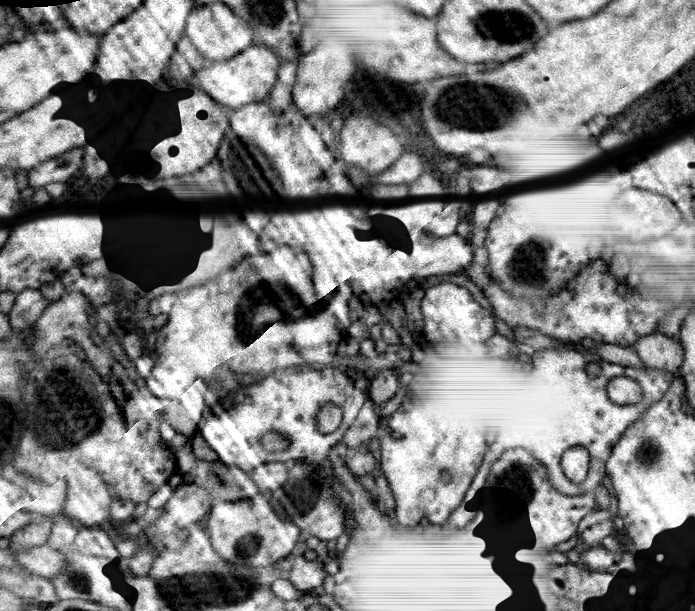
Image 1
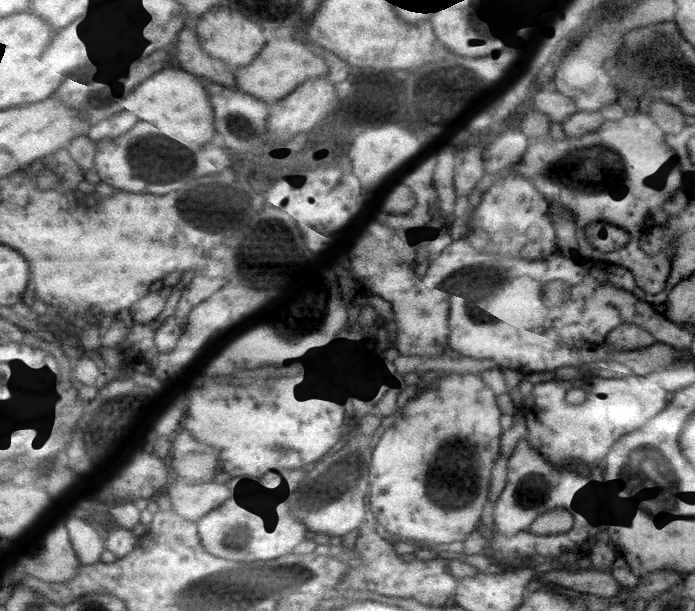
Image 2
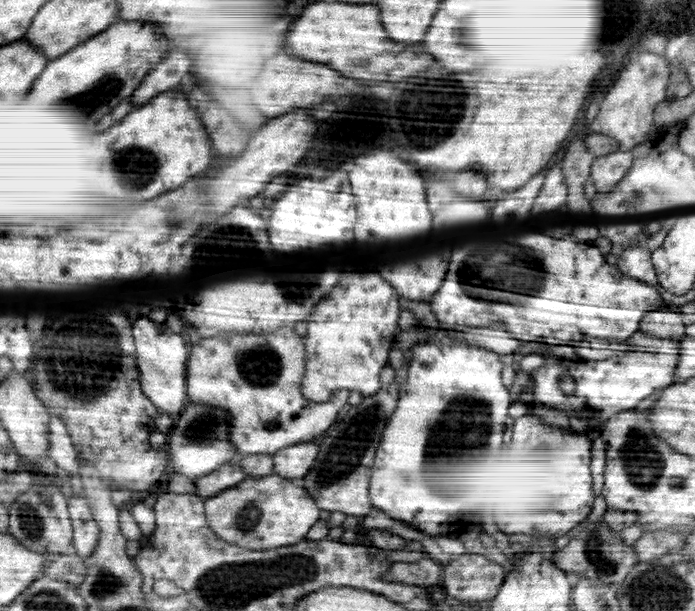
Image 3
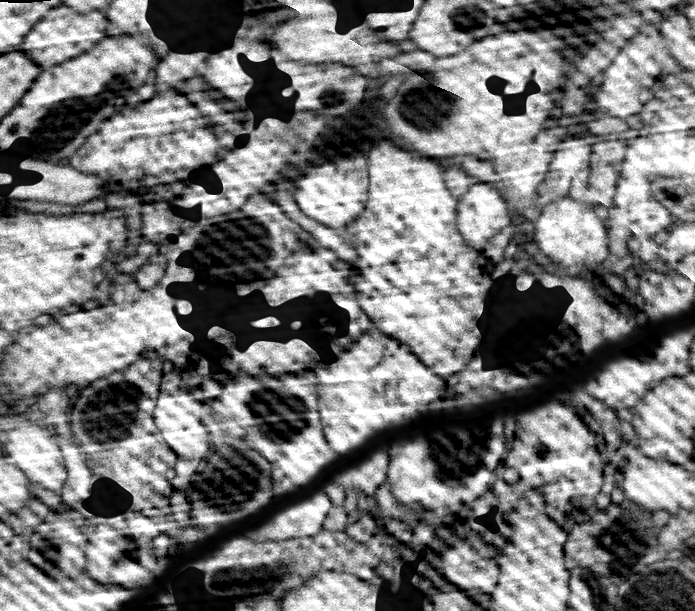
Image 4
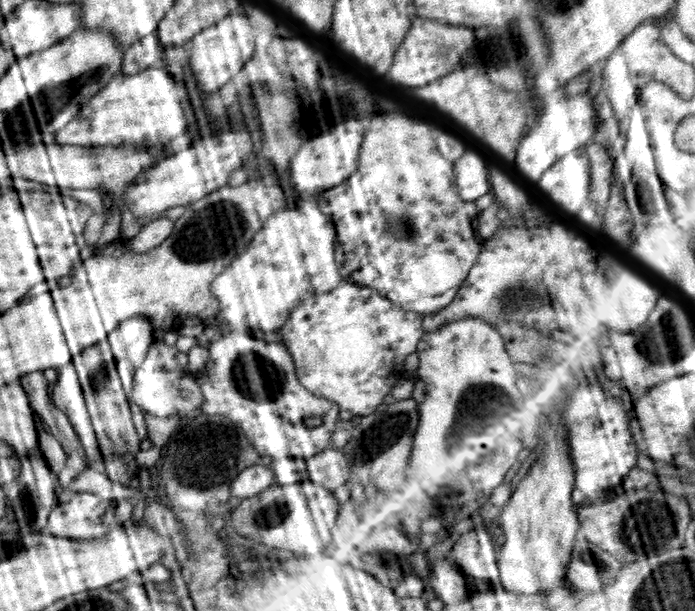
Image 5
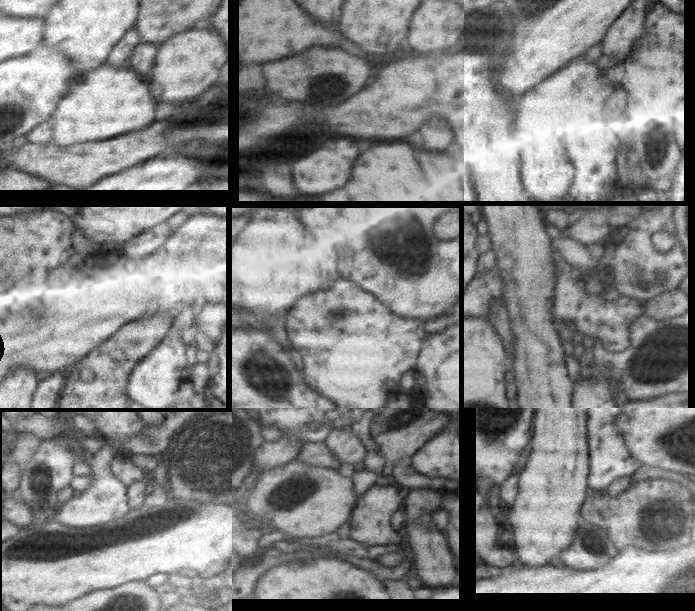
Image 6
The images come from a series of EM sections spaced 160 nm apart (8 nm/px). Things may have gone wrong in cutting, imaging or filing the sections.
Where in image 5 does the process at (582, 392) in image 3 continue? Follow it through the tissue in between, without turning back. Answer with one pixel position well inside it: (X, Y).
(694, 338)

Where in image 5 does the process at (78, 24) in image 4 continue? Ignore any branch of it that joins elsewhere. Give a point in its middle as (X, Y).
(37, 25)

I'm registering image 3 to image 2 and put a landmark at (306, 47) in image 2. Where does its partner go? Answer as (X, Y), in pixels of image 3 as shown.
(306, 56)

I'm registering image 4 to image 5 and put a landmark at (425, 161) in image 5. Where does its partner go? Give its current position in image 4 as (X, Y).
(436, 200)

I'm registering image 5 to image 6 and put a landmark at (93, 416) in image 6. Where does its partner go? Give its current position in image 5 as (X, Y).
(81, 412)

